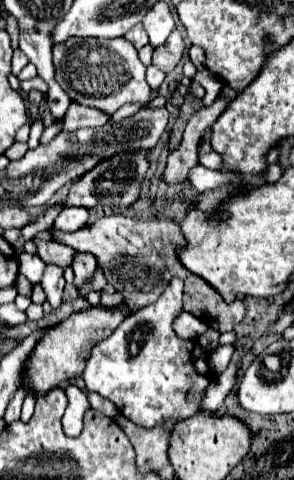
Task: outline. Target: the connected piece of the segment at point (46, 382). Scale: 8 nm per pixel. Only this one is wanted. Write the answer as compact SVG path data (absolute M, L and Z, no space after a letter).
M119 304L115 308L105 308L105 306L93 306L81 312L71 314L67 320L59 322L57 326L49 328L43 338L39 340L39 344L35 346L27 368L25 368L25 380L23 384L29 386L31 390L35 390L37 394L43 394L51 388L55 388L57 384L71 380L75 376L79 376L85 370L87 358L91 354L91 348L105 340L107 336L111 336L111 332L119 326L119 322L125 320L125 304Z

